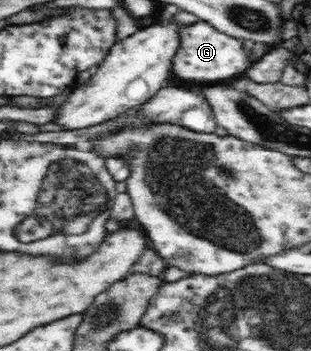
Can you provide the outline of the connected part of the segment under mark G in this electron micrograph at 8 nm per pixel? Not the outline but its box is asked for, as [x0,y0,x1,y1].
[174,21,252,81]

